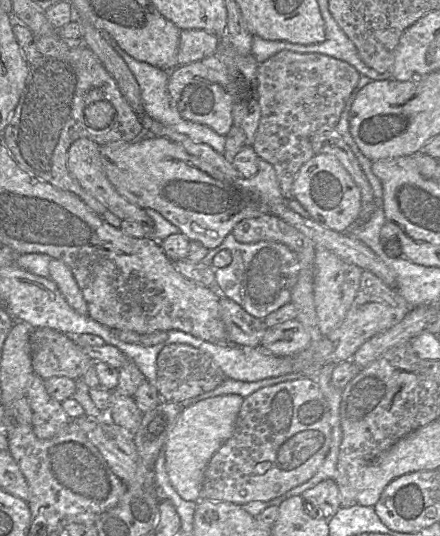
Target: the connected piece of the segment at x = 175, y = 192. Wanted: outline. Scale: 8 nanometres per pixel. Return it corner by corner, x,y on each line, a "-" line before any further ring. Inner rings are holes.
147,135
133,142
114,142
99,149
105,174
121,196
140,208
154,209
190,241
198,241
208,250
219,246
242,220
272,214
274,205
285,204
288,200
281,192
271,164
259,157
256,174
237,179
227,177
219,169
189,154
180,144
165,137

